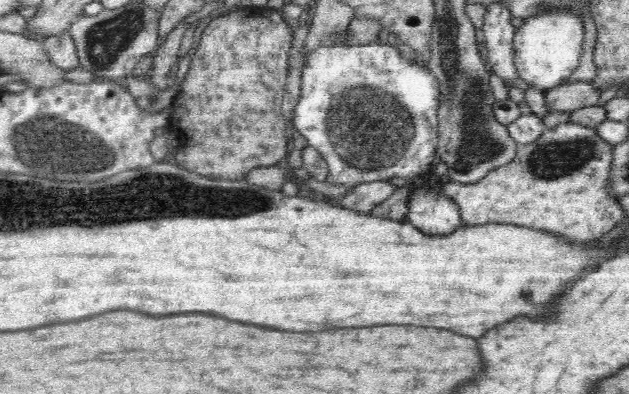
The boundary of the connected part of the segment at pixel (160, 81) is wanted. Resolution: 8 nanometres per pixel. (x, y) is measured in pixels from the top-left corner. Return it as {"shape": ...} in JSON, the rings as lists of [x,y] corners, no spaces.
{"shape":[[[182,18],[180,24],[166,36],[166,40],[159,44],[154,50],[153,65],[149,71],[150,84],[155,86],[157,90],[166,90],[168,86],[171,86],[170,82],[166,79],[172,65],[178,57],[178,51],[180,50],[180,40],[184,38],[184,32],[190,24],[186,23]]]}

